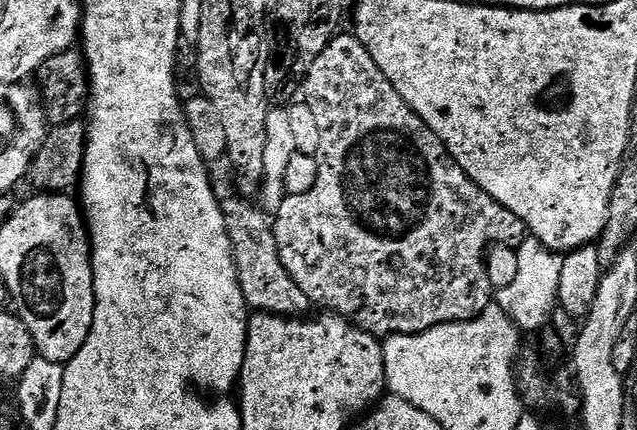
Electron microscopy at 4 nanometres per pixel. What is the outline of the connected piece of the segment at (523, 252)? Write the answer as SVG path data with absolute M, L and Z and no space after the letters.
M533 236L523 240L515 249L515 254L517 255L517 276L513 279L513 283L509 283L509 287L501 287L497 290L497 303L501 311L509 315L516 329L524 334L535 332L538 334L548 328L547 320L550 319L551 312L556 312L557 309L559 300L557 283L561 283L563 257L549 247L545 247L545 243L541 243Z

